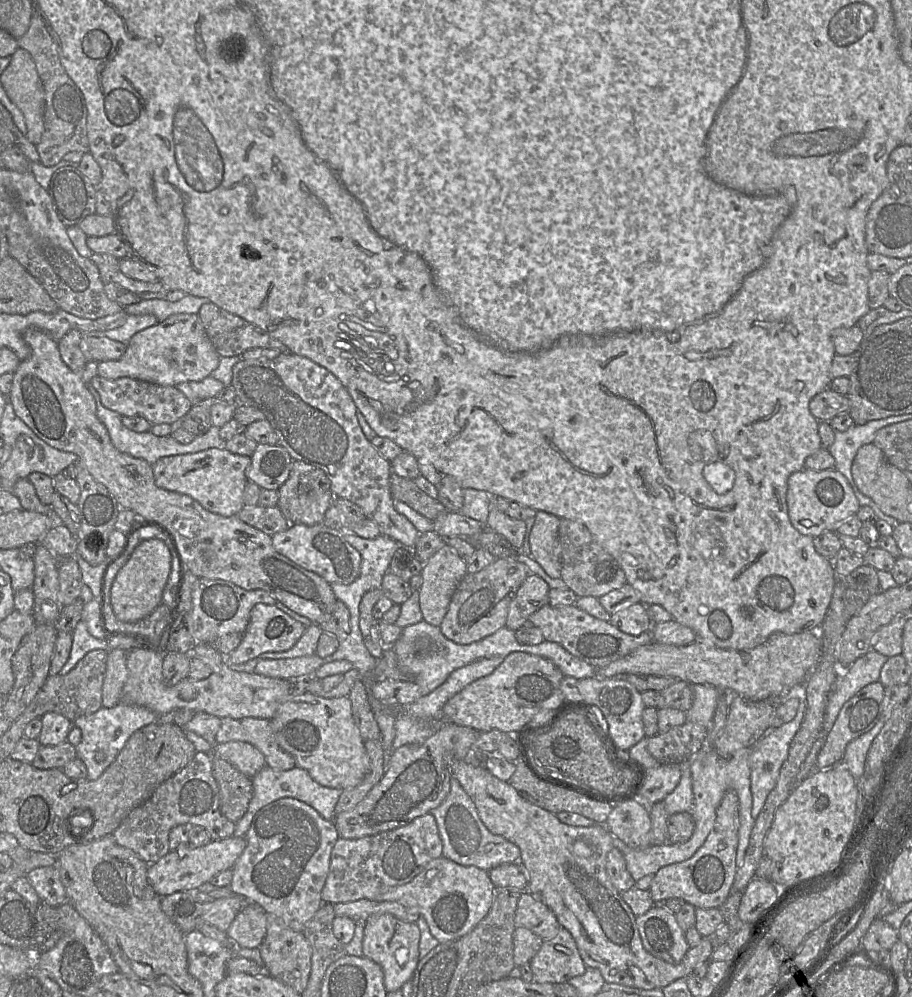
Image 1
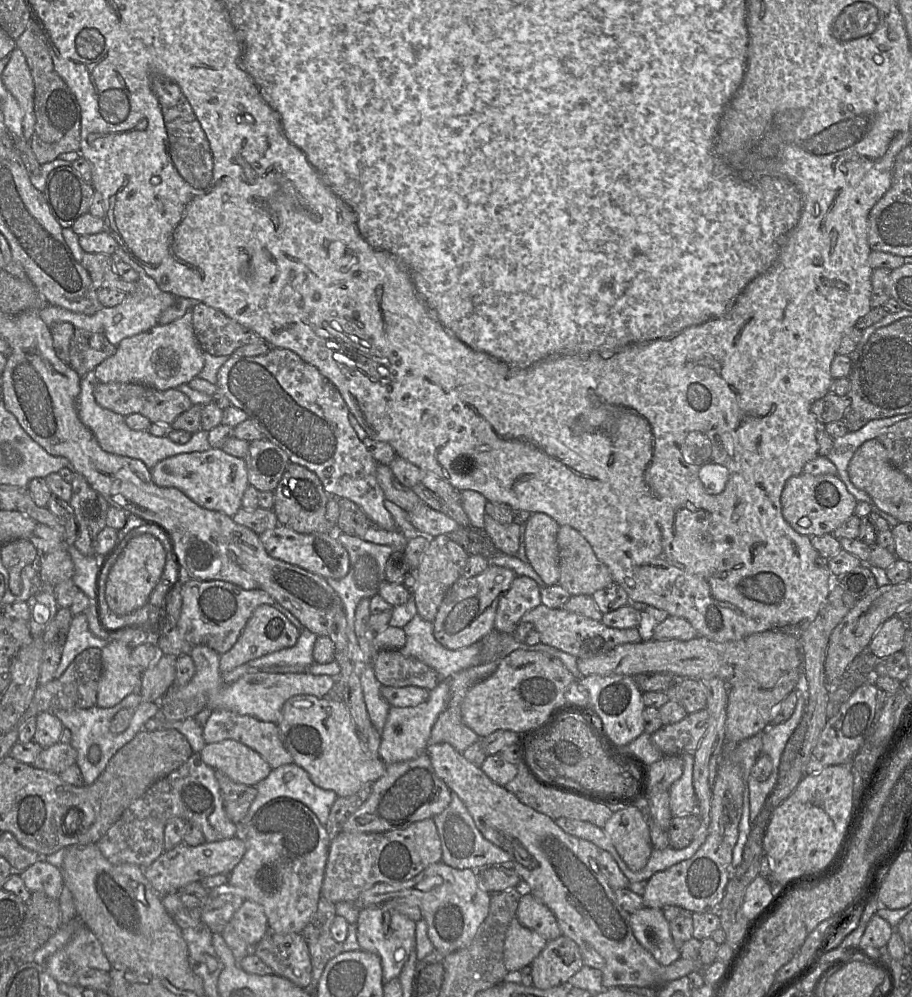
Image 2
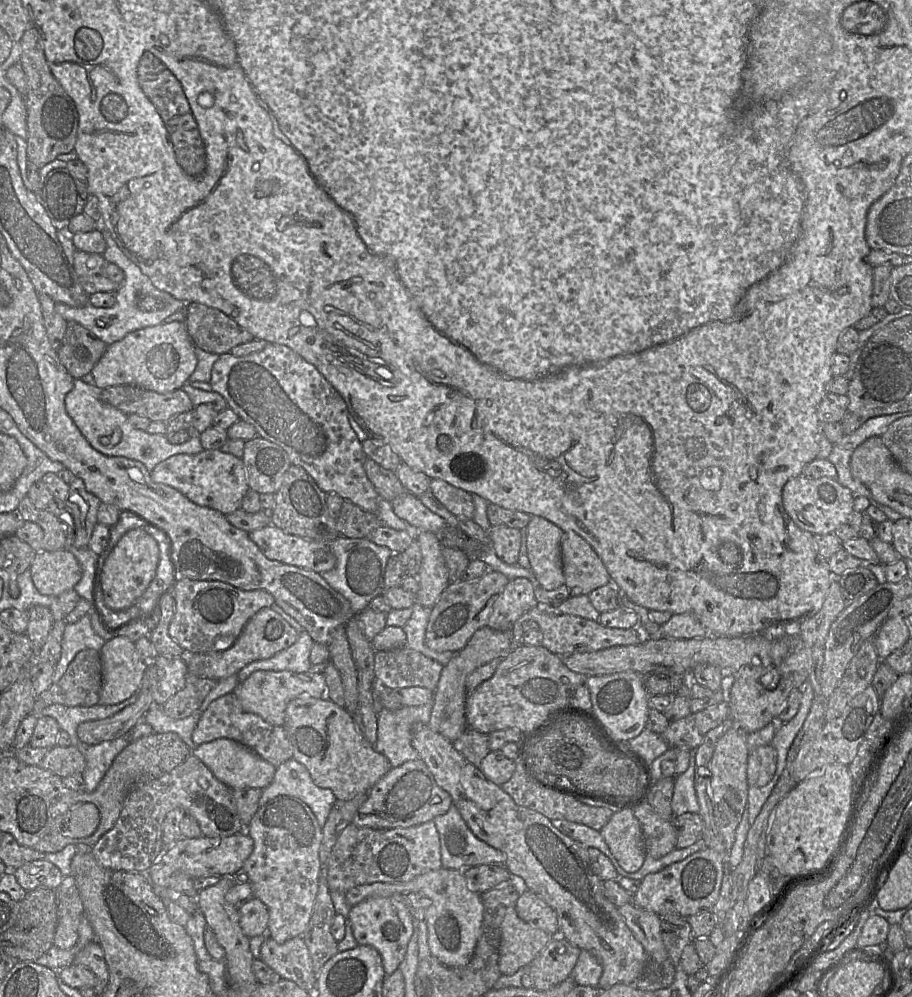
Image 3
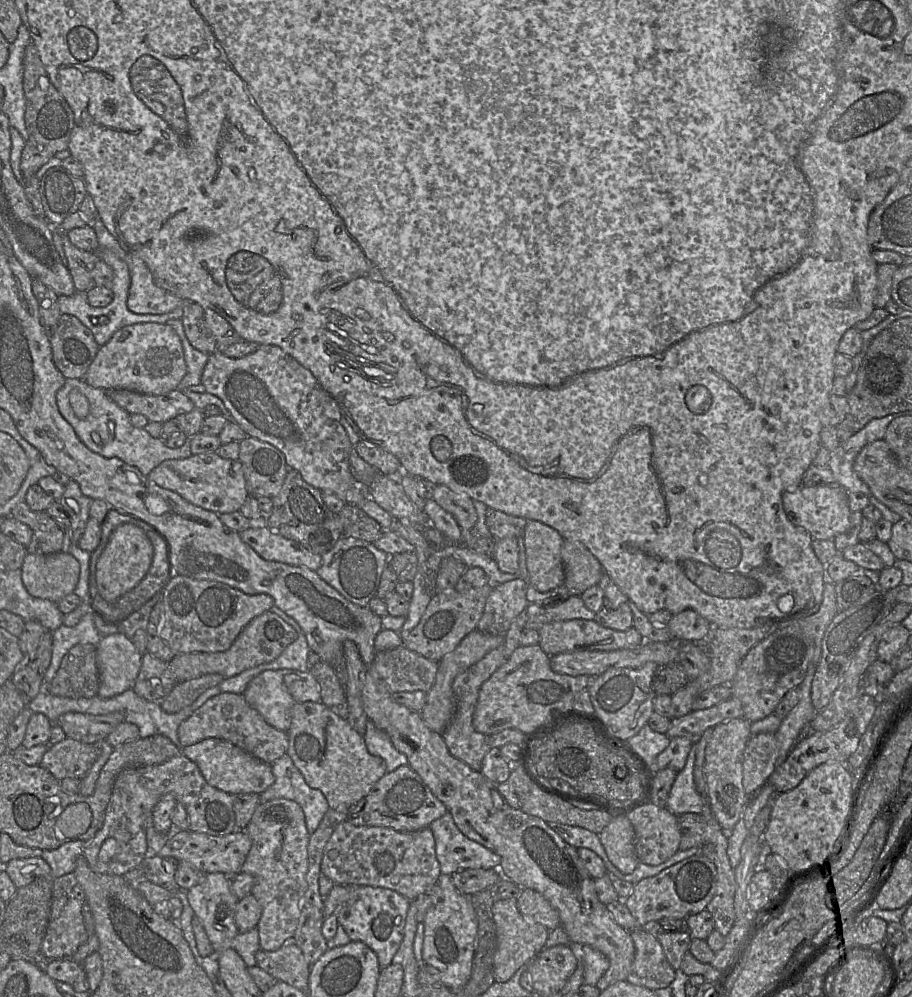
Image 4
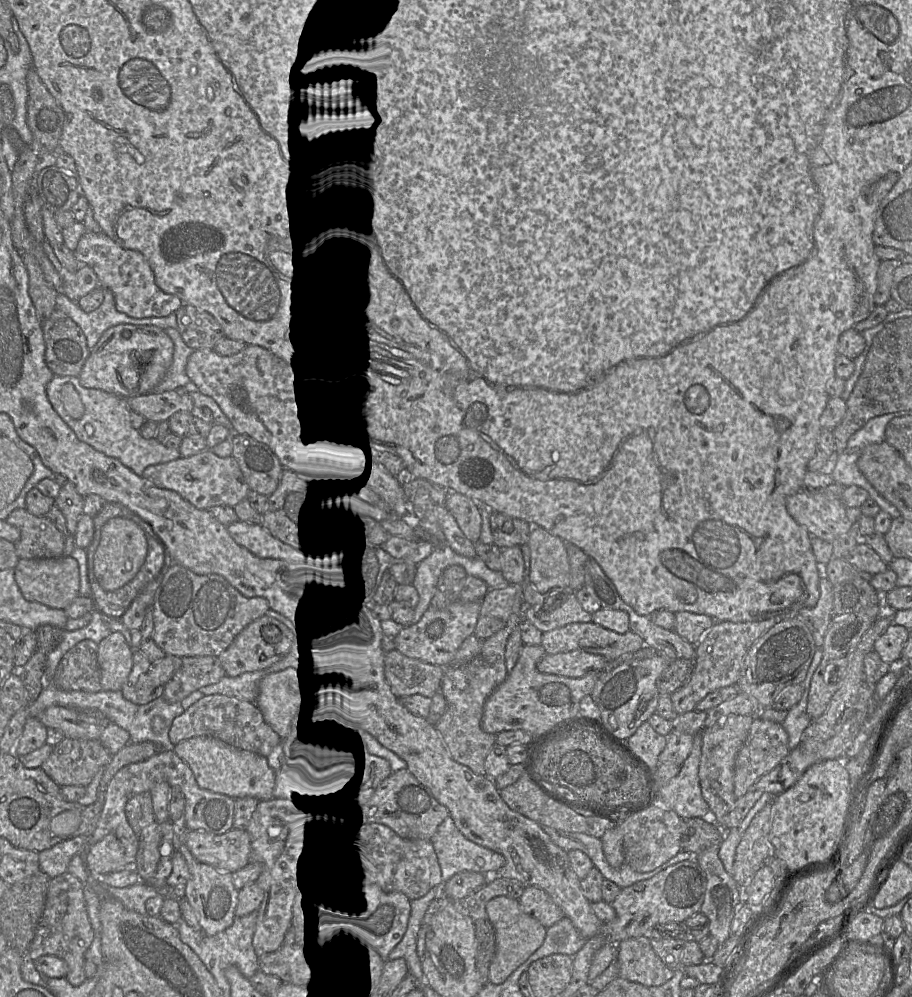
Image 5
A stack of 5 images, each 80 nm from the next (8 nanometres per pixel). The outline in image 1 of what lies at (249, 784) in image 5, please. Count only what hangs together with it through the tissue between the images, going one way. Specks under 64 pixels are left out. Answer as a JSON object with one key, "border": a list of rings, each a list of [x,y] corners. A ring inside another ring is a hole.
{"border":[[[230,741],[212,747],[212,755],[226,760],[245,776],[252,778],[264,766],[264,755],[247,742]]]}

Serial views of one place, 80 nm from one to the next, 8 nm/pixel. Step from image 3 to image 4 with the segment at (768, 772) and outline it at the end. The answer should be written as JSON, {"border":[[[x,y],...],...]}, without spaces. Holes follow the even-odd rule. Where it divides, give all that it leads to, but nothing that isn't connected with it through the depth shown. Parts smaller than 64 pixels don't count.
{"border":[[[774,733],[751,735],[743,752],[742,784],[747,795],[755,794],[777,766],[778,741]]]}

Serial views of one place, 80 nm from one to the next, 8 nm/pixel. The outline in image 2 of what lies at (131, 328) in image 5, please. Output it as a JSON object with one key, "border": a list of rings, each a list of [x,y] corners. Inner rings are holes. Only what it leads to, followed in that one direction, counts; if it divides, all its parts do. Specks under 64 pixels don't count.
{"border":[[[191,311],[169,324],[158,324],[125,338],[116,347],[116,352],[93,370],[95,382],[141,384],[164,391],[188,384],[198,377],[204,366],[203,351],[194,334]]]}

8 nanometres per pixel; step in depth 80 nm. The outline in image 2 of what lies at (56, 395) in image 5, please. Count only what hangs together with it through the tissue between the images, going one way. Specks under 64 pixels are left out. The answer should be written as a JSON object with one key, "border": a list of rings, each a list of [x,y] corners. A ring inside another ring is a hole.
{"border":[[[80,380],[80,393],[77,398],[77,413],[81,422],[91,430],[101,448],[112,454],[141,460],[149,469],[159,461],[182,453],[202,452],[211,448],[208,442],[208,431],[200,430],[191,435],[185,444],[177,444],[167,436],[156,437],[148,430],[132,430],[125,422],[125,417],[97,404],[93,395],[93,385],[88,380]]]}

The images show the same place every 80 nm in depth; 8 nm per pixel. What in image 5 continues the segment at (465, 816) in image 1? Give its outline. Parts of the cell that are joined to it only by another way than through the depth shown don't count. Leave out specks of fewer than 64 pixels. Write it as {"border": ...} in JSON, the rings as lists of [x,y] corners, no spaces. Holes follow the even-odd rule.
{"border":[[[449,815],[430,840],[443,882],[459,872],[479,872],[490,878],[505,864],[503,855],[467,839]]]}

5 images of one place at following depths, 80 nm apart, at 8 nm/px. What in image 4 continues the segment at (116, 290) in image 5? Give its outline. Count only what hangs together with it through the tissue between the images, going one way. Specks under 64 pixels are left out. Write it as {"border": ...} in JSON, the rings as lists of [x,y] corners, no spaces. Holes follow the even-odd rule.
{"border":[[[120,251],[120,257],[127,263],[131,284],[128,291],[127,307],[136,314],[165,314],[179,306],[184,300],[158,287],[146,263],[139,257]]]}

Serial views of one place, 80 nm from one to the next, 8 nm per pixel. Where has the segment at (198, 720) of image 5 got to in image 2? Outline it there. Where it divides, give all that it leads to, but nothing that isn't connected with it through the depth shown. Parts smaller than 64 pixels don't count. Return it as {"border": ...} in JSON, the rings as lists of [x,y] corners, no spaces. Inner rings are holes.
{"border":[[[213,710],[202,726],[202,733],[206,743],[232,739],[248,746],[259,753],[273,769],[293,762],[292,755],[281,740],[279,727],[274,722],[261,721],[252,716],[240,715],[228,710]]]}

